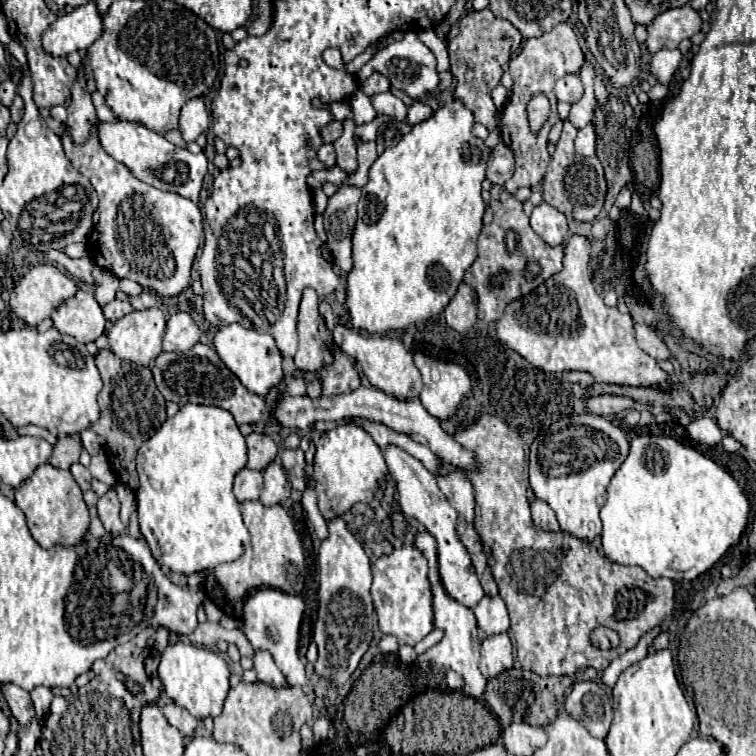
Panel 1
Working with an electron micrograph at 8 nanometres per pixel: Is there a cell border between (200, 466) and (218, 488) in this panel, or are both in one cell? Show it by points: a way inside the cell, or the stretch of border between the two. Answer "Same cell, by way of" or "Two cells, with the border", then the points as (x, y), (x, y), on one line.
Same cell, by way of (209, 478)

